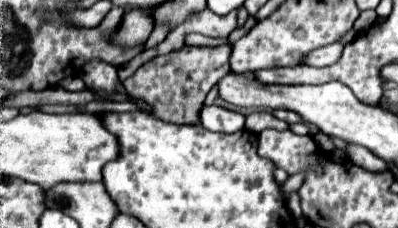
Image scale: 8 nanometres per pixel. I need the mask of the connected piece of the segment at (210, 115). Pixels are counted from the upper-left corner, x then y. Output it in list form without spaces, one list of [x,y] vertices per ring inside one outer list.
[[[204,105],[200,111],[200,123],[210,131],[234,133],[244,129],[244,115],[218,105]]]

